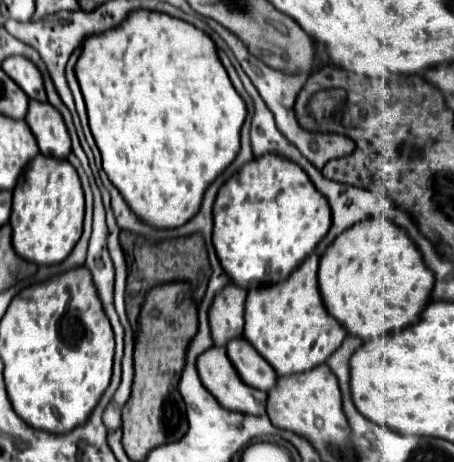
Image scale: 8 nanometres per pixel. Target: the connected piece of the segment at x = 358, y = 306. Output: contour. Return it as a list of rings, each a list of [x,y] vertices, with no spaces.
[[[384,216],[366,218],[364,222],[350,226],[344,234],[336,236],[336,240],[324,250],[318,266],[318,286],[322,300],[328,312],[350,332],[360,336],[362,340],[376,338],[384,332],[402,330],[414,322],[418,322],[420,312],[430,300],[430,290],[434,286],[434,274],[426,268],[418,246],[410,240],[406,230],[392,224]]]

